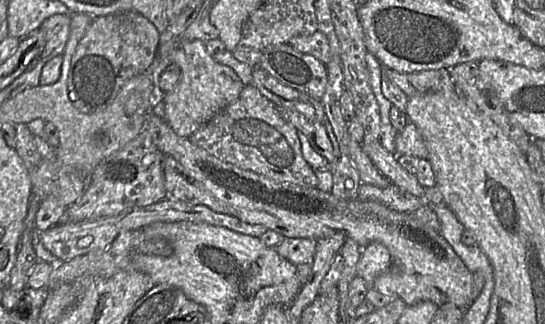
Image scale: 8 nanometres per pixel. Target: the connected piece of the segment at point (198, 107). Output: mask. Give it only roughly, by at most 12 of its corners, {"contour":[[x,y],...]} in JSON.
{"contour":[[175,41],[164,119],[189,137],[246,85],[204,41]]}

